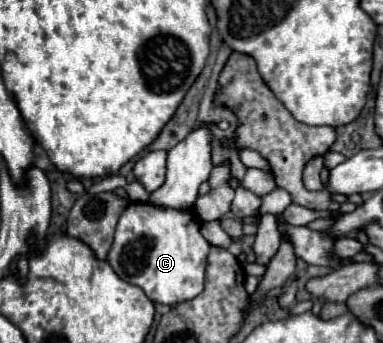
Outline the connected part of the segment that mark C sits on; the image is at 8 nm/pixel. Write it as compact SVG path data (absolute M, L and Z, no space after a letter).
M134 201L122 211L108 261L120 279L144 289L148 299L162 305L178 305L194 299L204 289L204 273L210 243L200 233L196 213L156 207L152 203Z

